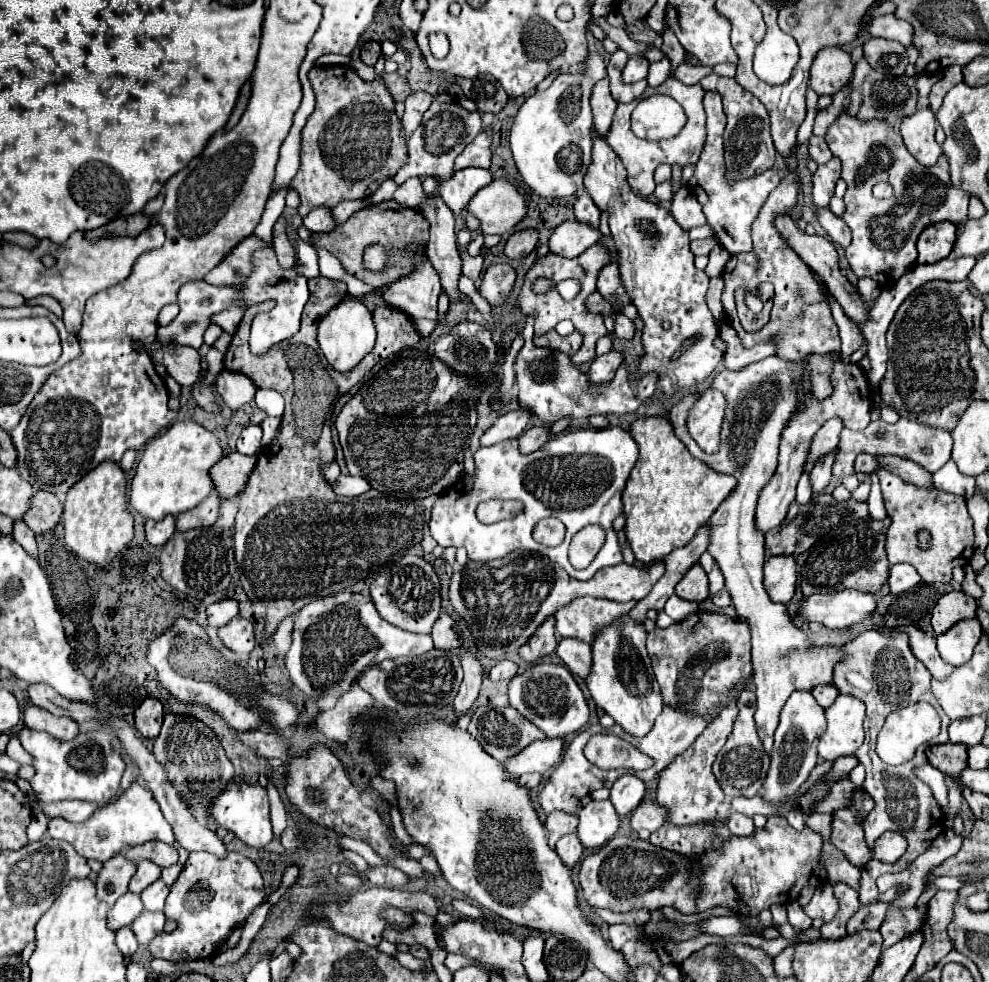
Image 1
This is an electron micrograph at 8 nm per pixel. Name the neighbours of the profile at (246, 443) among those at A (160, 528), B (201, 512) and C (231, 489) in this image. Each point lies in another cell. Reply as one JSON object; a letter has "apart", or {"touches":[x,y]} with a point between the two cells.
{"A":"apart","B":"apart","C":{"touches":[246,454]}}

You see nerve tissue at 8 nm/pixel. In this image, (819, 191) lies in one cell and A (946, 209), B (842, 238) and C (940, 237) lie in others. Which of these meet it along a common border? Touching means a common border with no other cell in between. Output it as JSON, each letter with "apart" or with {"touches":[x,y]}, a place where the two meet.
{"A":{"touches":[840,164]},"B":{"touches":[819,206]},"C":"apart"}

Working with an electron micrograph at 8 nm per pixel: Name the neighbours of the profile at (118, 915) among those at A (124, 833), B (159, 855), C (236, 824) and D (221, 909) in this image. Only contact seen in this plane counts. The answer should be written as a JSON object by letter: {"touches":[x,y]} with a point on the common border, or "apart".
{"A":"apart","B":"apart","C":"apart","D":"apart"}

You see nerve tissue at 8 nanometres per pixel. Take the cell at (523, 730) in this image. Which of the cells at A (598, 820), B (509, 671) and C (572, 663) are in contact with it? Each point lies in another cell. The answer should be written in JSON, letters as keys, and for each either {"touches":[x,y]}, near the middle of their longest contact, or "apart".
{"A":"apart","B":"apart","C":"apart"}

